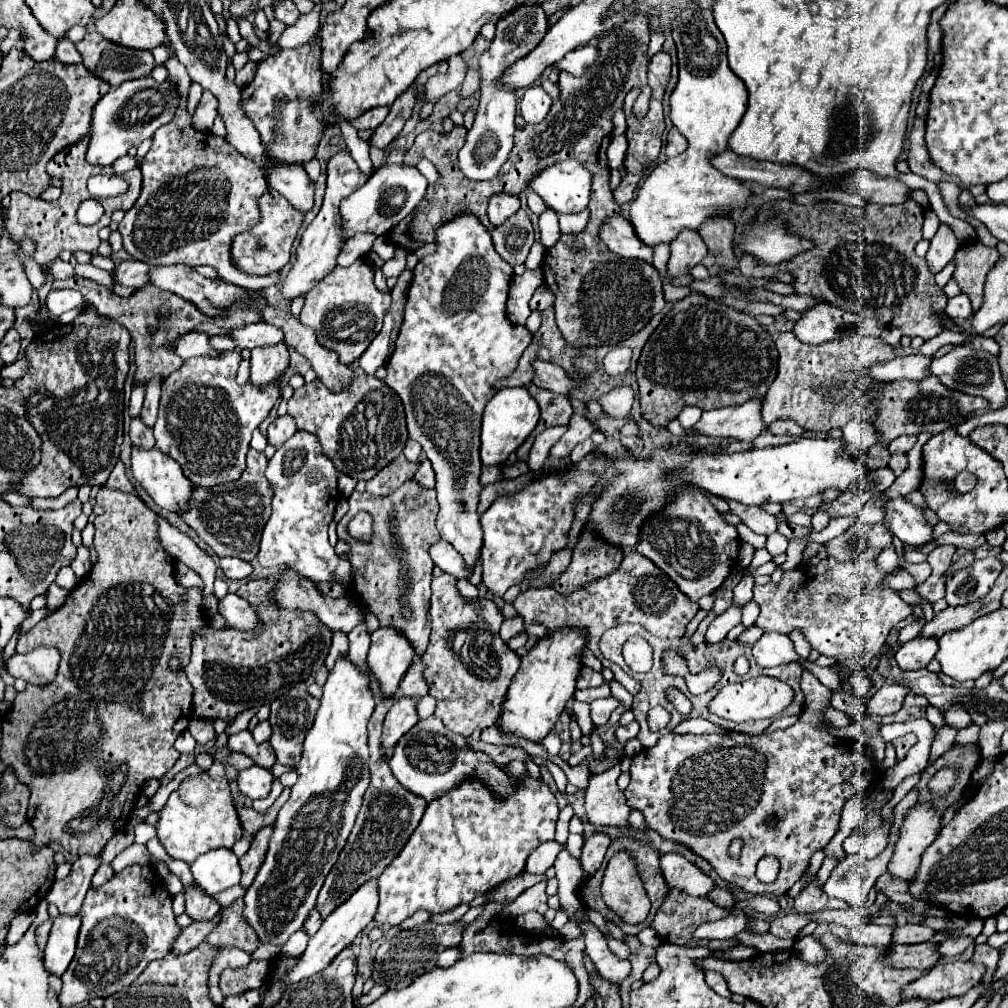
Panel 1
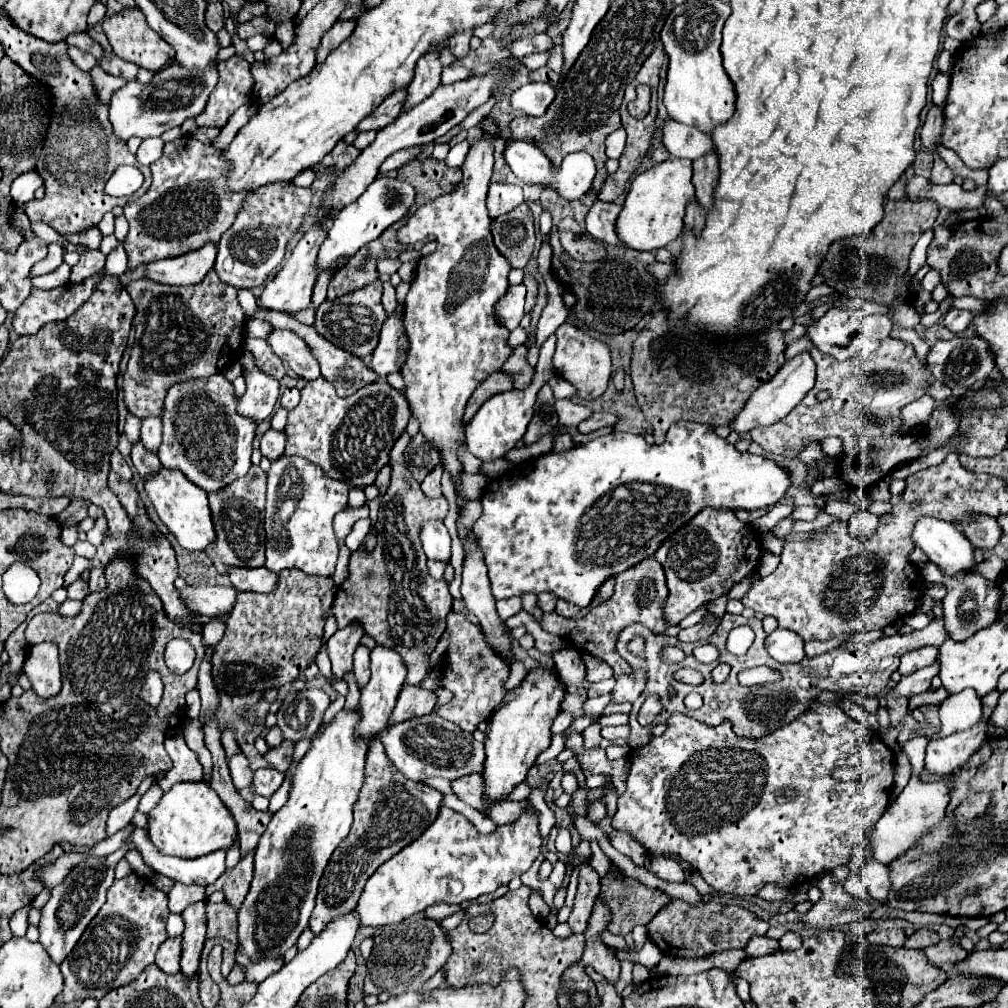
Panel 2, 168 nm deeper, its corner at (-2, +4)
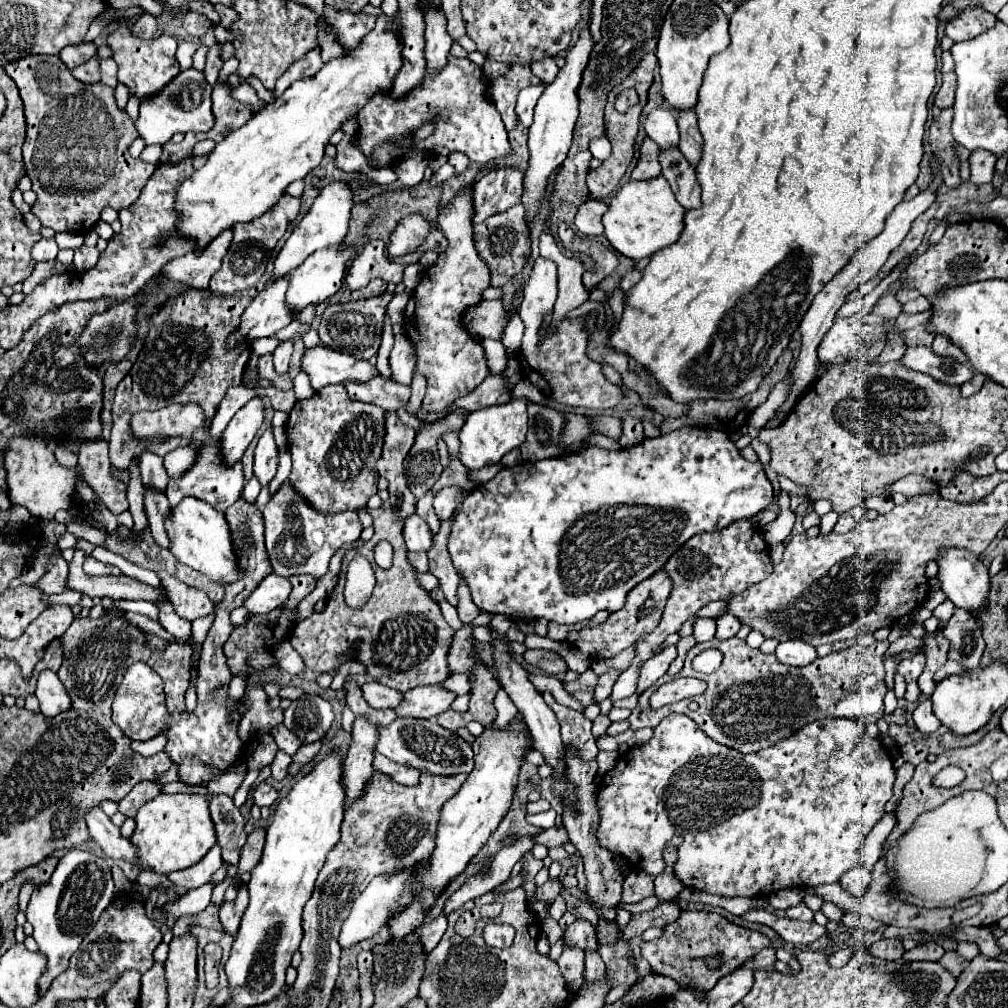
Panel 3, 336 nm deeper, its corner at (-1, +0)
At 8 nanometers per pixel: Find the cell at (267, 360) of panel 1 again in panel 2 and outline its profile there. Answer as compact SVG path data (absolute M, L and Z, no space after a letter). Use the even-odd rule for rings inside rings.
M246 349L240 353L238 363L244 367L246 379L246 393L238 401L238 413L254 419L256 423L262 423L274 411L274 405L280 397L280 381L264 373L256 365L254 355Z

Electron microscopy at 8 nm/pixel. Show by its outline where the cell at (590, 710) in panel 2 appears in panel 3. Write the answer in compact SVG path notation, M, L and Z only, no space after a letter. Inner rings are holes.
M749 519L735 521L723 531L703 533L687 541L677 553L673 553L673 557L665 565L665 573L673 579L673 591L671 597L667 599L661 623L635 643L635 659L613 685L611 701L635 693L635 685L639 679L639 665L643 665L643 661L653 657L657 645L661 645L661 641L667 635L677 633L681 623L693 617L703 605L707 605L709 601L729 601L733 595L739 595L747 587L763 581L771 571L773 571L773 559L769 555L769 547L763 541L761 531Z

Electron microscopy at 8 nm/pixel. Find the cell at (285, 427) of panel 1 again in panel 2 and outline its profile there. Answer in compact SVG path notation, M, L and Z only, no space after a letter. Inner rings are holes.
M270 428L260 441L260 451L264 457L268 457L270 461L276 461L282 453L284 453L287 436L285 432L279 432Z

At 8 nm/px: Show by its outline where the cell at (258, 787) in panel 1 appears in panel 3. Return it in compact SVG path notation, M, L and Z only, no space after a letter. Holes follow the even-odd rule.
M261 783L253 791L253 801L259 807L271 807L277 801L277 791L269 783Z

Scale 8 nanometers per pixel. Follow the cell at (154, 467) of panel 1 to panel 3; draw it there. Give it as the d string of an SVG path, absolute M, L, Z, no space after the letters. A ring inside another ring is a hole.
M185 497L167 519L167 531L171 537L171 553L181 563L209 577L209 581L217 585L229 585L241 577L241 569L231 545L231 531L227 529L225 513L213 509L209 503L203 503L195 497Z

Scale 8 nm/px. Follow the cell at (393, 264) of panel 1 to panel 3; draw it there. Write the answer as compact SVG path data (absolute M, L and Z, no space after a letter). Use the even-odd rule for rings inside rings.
M381 239L369 241L359 255L351 261L345 273L345 281L351 289L365 287L371 279L383 279L387 283L401 283L403 265L395 263L385 255L385 243Z

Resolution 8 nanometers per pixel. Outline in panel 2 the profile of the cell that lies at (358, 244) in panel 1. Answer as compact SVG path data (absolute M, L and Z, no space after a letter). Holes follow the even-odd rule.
M322 273L322 275L318 277L318 281L316 281L316 285L314 285L314 295L312 295L312 309L316 309L316 307L326 299L326 289L328 289L328 285L330 285L330 279L332 279L332 277L328 277L328 273Z

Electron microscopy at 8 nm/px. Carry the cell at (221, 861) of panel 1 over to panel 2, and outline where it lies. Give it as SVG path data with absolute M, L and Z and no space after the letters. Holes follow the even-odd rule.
M136 829L126 843L134 843L134 847L142 853L144 861L156 873L162 873L184 885L192 885L192 883L210 885L226 871L226 865L224 865L226 851L212 851L206 857L196 857L196 859L166 857L154 849L154 845L148 841L144 829Z

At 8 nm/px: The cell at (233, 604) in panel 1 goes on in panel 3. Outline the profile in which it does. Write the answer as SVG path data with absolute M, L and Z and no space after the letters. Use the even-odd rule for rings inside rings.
M76 550L73 561L69 564L67 577L67 589L85 593L89 597L111 597L111 599L145 599L145 601L159 601L159 597L165 593L163 589L155 589L149 585L143 585L131 577L107 577L91 576L84 573L84 551Z

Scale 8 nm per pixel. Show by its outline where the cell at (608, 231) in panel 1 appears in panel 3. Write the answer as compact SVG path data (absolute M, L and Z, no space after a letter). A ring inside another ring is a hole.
M587 199L577 215L575 215L575 225L583 235L603 235L603 225L601 225L601 215L607 211L607 205L597 199Z

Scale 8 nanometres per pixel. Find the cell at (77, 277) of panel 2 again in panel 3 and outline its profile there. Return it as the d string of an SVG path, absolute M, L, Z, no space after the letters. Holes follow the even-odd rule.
M59 261L37 263L35 269L33 269L33 273L31 273L31 277L27 277L27 281L23 281L23 293L25 293L25 295L31 293L31 289L35 289L37 283L43 281L45 277L51 277L51 275L55 275L55 273L63 273L63 271L67 271L67 269L69 269L69 267L61 265Z

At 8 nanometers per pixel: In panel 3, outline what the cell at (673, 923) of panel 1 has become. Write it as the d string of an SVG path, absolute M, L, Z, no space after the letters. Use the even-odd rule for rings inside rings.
M683 911L679 921L663 927L661 939L641 943L641 955L649 961L651 969L657 975L671 977L671 979L679 981L679 985L693 983L699 989L709 991L717 985L717 981L721 977L739 969L745 961L753 959L761 949L769 947L769 945L771 945L771 941L763 933L749 931L749 929L743 929L739 925L733 925L727 919L719 917L717 913L705 915L705 913L699 913L699 911ZM713 953L723 955L723 965L717 971L709 971L705 967L705 957L713 955Z

